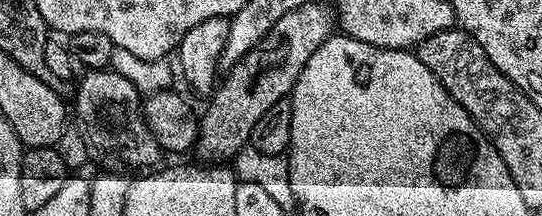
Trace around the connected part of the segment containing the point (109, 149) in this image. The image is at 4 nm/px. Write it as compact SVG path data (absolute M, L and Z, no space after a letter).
M109 67L96 68L85 74L87 76L78 84L74 104L72 100L72 116L73 119L74 116L78 119L76 127L88 147L97 155L99 152L102 156L115 156L116 159L123 160L130 168L146 170L157 165L160 145L142 117L138 87L128 82L124 74Z

